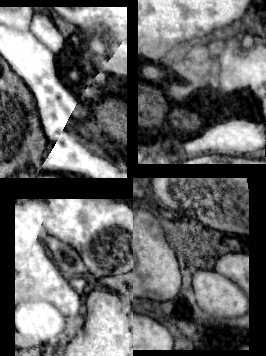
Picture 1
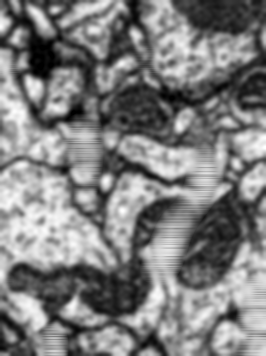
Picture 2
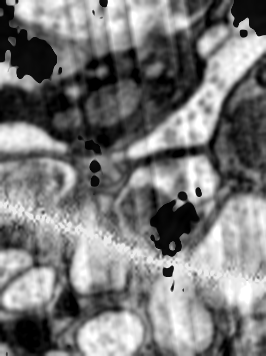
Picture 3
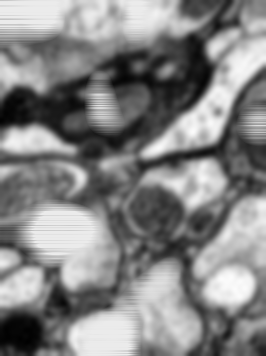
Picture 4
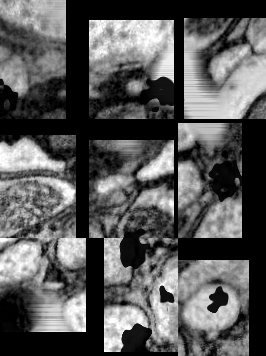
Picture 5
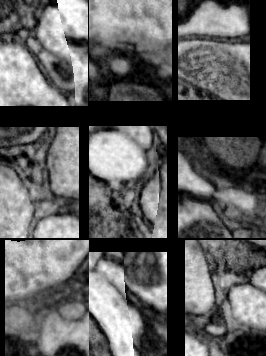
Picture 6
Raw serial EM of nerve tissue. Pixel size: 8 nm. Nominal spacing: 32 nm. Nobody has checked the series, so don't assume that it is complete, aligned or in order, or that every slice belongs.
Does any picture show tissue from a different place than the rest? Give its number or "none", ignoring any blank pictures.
2

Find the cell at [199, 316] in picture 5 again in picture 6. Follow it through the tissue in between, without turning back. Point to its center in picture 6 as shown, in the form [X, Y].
[109, 155]

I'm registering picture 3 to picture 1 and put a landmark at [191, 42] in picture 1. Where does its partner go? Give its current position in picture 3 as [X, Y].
[60, 42]

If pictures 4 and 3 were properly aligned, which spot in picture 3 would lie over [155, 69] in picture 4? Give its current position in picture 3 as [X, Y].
[145, 67]

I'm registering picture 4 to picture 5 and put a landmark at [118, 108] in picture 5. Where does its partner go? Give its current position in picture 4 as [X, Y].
[122, 88]

